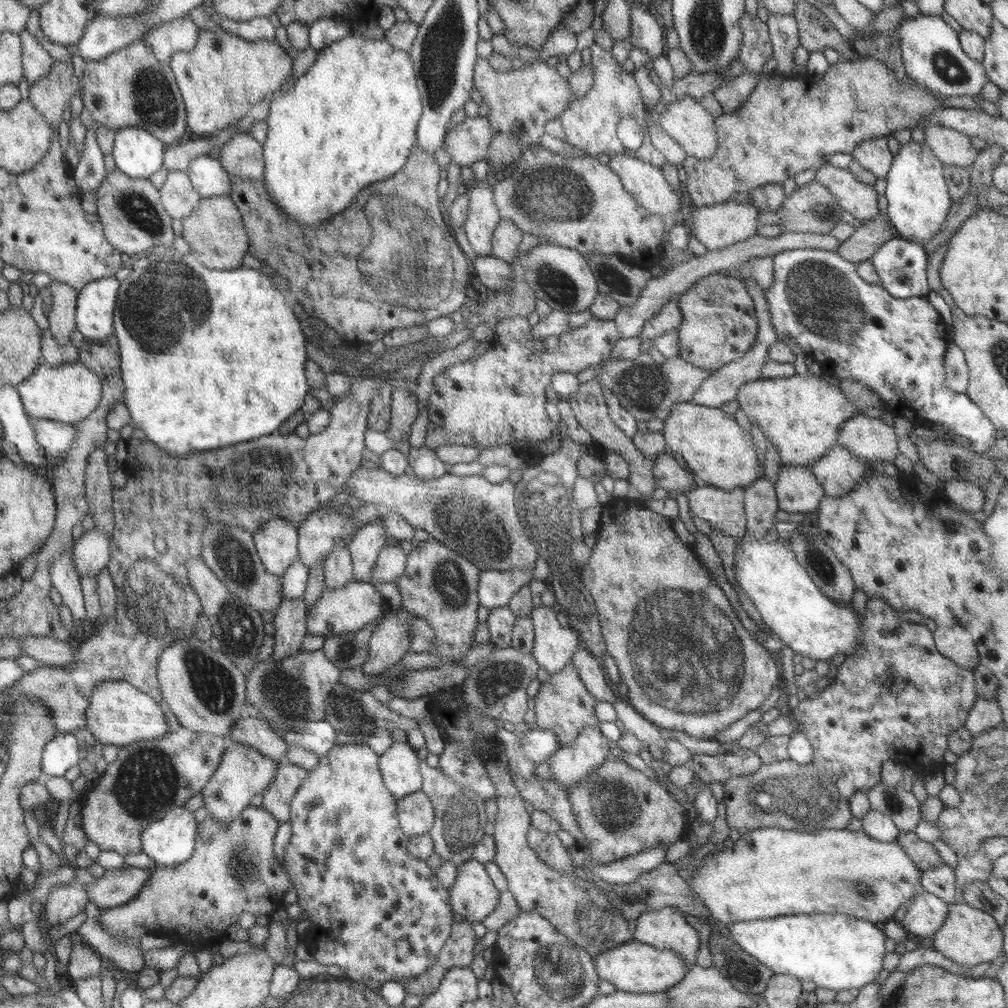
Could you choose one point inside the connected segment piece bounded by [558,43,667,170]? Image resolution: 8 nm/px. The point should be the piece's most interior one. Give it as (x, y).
(591, 123)

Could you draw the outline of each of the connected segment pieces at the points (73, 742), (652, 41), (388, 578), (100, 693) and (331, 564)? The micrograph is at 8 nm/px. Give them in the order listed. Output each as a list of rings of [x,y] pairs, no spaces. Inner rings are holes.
[[[59,733],[43,752],[44,772],[50,777],[64,776],[66,770],[79,764],[83,752],[74,733]]]
[[[644,6],[632,7],[632,32],[629,36],[632,46],[648,51],[650,58],[656,58],[664,50],[664,30],[658,20]]]
[[[384,545],[380,551],[376,566],[373,571],[371,583],[381,581],[394,583],[397,578],[402,577],[407,571],[407,555],[399,545]]]
[[[108,680],[99,683],[91,691],[90,699],[91,706],[86,711],[86,728],[103,745],[124,747],[141,740],[159,739],[169,733],[164,710],[155,697],[128,681]]]
[[[347,546],[336,547],[323,562],[326,590],[342,588],[353,582],[353,562]]]

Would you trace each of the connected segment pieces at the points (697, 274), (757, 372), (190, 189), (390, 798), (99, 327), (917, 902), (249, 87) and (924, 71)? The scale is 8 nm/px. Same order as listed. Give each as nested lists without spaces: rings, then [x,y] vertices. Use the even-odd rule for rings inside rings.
[[[785,232],[779,236],[774,235],[769,238],[764,236],[754,236],[752,239],[734,244],[729,248],[723,250],[707,251],[706,254],[696,257],[692,256],[687,261],[676,263],[672,268],[668,269],[662,276],[652,277],[648,279],[644,290],[640,292],[640,296],[632,306],[622,306],[618,314],[615,316],[615,324],[619,328],[621,337],[623,338],[636,338],[638,334],[642,332],[644,324],[652,318],[655,314],[660,312],[661,306],[664,306],[666,302],[677,298],[680,294],[686,294],[690,290],[696,281],[702,277],[710,276],[716,273],[730,273],[744,266],[744,262],[750,260],[750,258],[756,258],[762,256],[774,256],[778,253],[782,253],[788,250],[797,249],[827,249],[828,251],[835,252],[841,246],[840,242],[826,234],[815,233],[802,233],[802,232]]]
[[[746,277],[744,280],[756,304],[759,326],[758,338],[755,340],[755,344],[751,347],[751,350],[747,351],[747,354],[742,359],[738,359],[734,363],[725,364],[723,367],[712,371],[711,376],[707,380],[704,380],[702,387],[695,392],[695,396],[692,399],[692,403],[694,404],[717,409],[722,404],[726,404],[726,402],[732,402],[732,400],[738,399],[739,390],[748,383],[762,378],[763,368],[770,358],[771,345],[780,340],[779,336],[776,335],[775,324],[772,324],[771,312],[768,309],[768,299],[764,295],[764,289],[752,277]]]
[[[181,171],[169,172],[160,193],[163,193],[164,208],[173,219],[190,216],[202,200],[189,177]]]
[[[346,743],[336,745],[328,754],[319,757],[319,763],[314,770],[310,772],[306,780],[303,780],[302,786],[296,791],[295,798],[291,800],[291,819],[292,837],[284,849],[283,866],[287,869],[288,876],[296,889],[298,895],[298,904],[302,908],[300,919],[308,919],[311,922],[312,930],[316,934],[314,940],[322,940],[314,950],[314,958],[320,964],[340,966],[344,972],[343,978],[362,983],[366,987],[381,988],[385,982],[402,983],[404,980],[416,978],[431,970],[439,952],[446,946],[446,940],[451,938],[454,930],[454,908],[450,903],[451,892],[448,891],[442,883],[438,874],[428,866],[424,860],[412,857],[408,852],[408,844],[411,837],[406,835],[403,827],[399,824],[398,798],[386,788],[383,776],[378,770],[378,754],[372,752],[368,746],[362,746],[362,743]]]
[[[110,277],[88,283],[79,290],[76,302],[76,330],[88,341],[100,342],[115,334],[115,306],[120,281]]]
[[[928,891],[920,892],[906,907],[900,923],[912,936],[932,938],[948,918],[948,904]]]
[[[222,28],[200,30],[196,46],[190,52],[173,54],[169,62],[180,92],[183,93],[183,102],[187,105],[188,128],[192,130],[194,136],[210,137],[228,126],[235,125],[238,118],[246,114],[246,110],[250,110],[264,98],[272,97],[272,92],[280,90],[282,82],[292,72],[292,59],[277,41],[248,41]]]
[[[918,15],[902,20],[898,28],[900,50],[906,74],[932,94],[941,96],[977,96],[988,82],[984,65],[970,58],[959,41],[959,31],[954,30],[940,16]]]

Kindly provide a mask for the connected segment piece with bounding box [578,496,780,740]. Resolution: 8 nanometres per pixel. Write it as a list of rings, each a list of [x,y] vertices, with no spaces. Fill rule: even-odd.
[[[613,496],[609,503],[601,507],[600,522],[596,530],[598,539],[594,548],[590,550],[592,553],[588,555],[586,562],[578,570],[579,577],[589,594],[592,595],[595,606],[598,608],[602,626],[601,634],[607,645],[607,654],[616,661],[621,681],[628,686],[626,700],[641,716],[644,716],[644,718],[664,731],[675,729],[690,734],[690,736],[695,736],[699,740],[700,738],[702,740],[712,740],[715,739],[717,733],[726,729],[728,725],[737,722],[742,716],[746,717],[746,714],[749,714],[752,710],[760,709],[760,704],[768,698],[768,694],[772,692],[772,688],[780,680],[780,668],[778,668],[778,662],[773,658],[773,654],[764,648],[760,642],[756,642],[748,634],[748,630],[742,628],[737,613],[732,610],[725,593],[709,576],[704,565],[698,562],[694,552],[690,552],[690,548],[676,536],[676,532],[672,530],[668,519],[668,517],[660,516],[660,514],[648,510],[648,507],[639,501]]]

